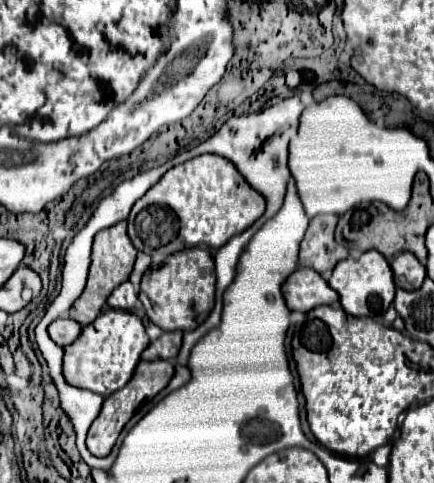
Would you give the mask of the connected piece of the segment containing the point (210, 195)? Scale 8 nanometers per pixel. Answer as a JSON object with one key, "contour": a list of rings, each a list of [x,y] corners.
{"contour":[[[202,155],[168,169],[160,181],[134,203],[128,217],[128,235],[138,251],[160,257],[198,245],[218,249],[248,229],[264,209],[266,199],[250,187],[228,159]]]}

